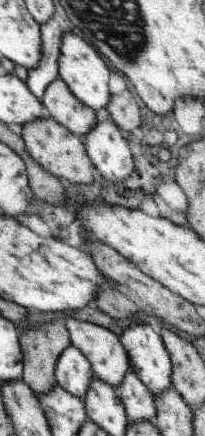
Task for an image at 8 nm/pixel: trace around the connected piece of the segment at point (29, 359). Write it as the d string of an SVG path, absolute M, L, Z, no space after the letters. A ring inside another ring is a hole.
M46 316L42 317L40 322L41 325L34 326L34 330L23 330L18 337L22 352L21 380L31 388L35 395L45 394L57 385L53 376L55 362L59 354L63 352L63 348L70 345L66 326L60 320L54 320Z

